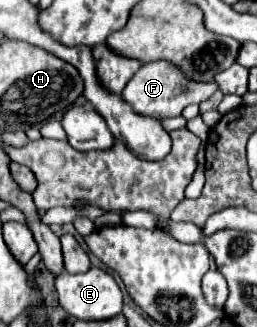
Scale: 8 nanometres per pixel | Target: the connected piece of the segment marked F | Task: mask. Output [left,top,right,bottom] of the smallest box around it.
[122,62,218,120]

